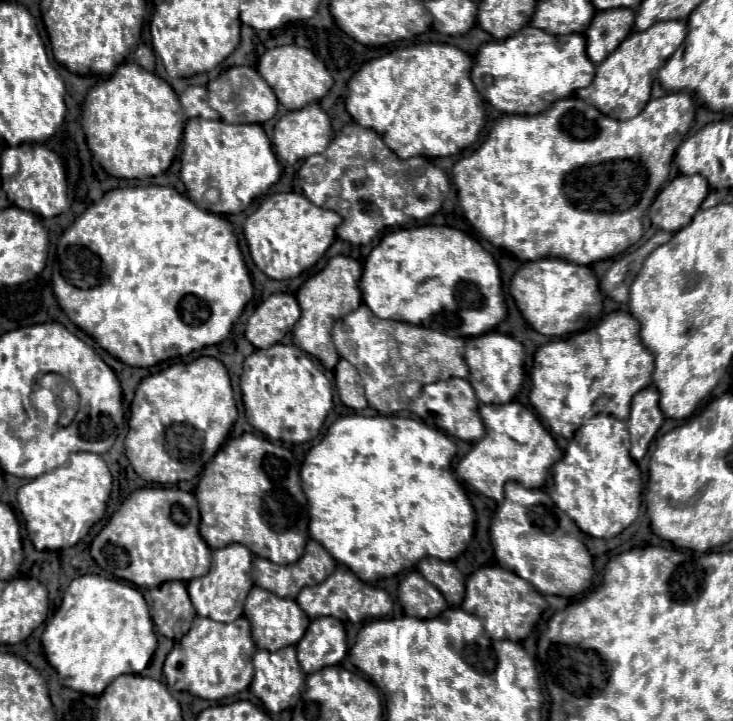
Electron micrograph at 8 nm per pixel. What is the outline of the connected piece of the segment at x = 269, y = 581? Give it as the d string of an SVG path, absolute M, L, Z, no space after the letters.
M307 542L305 554L287 566L273 564L265 558L253 558L253 570L251 578L257 586L283 596L283 598L295 598L303 586L321 584L325 576L329 576L335 570L335 560L327 554L327 550L315 542Z

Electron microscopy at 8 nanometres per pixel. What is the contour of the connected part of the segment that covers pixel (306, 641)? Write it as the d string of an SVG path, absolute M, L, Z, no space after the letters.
M315 618L297 644L297 660L307 674L339 664L347 654L345 628L337 618Z

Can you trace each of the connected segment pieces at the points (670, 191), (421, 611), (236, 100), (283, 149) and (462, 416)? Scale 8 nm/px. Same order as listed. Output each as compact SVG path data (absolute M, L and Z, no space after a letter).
M677 176L651 204L649 220L659 230L677 232L691 222L707 194L709 186L703 176Z
M411 570L401 580L397 596L405 614L415 618L435 618L447 608L441 592L437 592L437 588L433 588L417 570Z
M233 66L207 84L209 104L227 124L263 124L277 114L277 98L255 68Z
M312 103L301 110L287 112L273 130L272 145L277 159L282 165L295 164L299 160L305 160L313 154L325 152L331 140L331 122L329 116L323 112L319 103Z
M449 378L443 382L423 386L421 394L409 404L409 410L413 414L417 414L431 428L439 428L453 438L459 438L465 442L475 442L475 440L481 440L481 436L485 436L483 420L479 416L479 400L477 400L471 384L465 378Z

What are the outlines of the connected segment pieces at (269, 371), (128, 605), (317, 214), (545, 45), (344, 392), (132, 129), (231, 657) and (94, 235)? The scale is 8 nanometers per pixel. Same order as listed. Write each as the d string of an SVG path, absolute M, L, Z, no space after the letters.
M275 344L247 356L239 386L249 424L275 442L303 444L313 440L333 408L331 380L305 350L293 344Z
M97 574L79 576L67 586L63 602L47 622L41 642L49 664L59 674L59 682L91 696L99 696L121 674L143 672L157 648L143 594L123 580Z
M289 192L267 196L261 206L245 220L243 232L257 268L269 278L287 280L297 278L327 252L335 240L335 228L339 224L341 216L337 212L315 206L303 194Z
M525 26L521 32L507 40L499 42L487 42L479 48L471 80L477 88L477 92L491 102L497 110L505 114L539 114L547 110L555 100L573 96L579 88L585 88L591 84L595 76L595 64L589 60L585 52L585 36L583 34L567 34L567 36L551 36L539 28Z
M339 360L339 364L335 366L335 386L345 406L355 408L355 410L367 408L361 376L347 360Z
M135 62L121 64L107 80L95 84L87 94L87 102L83 104L83 114L81 114L81 128L85 132L87 146L93 158L115 178L145 180L163 174L175 158L175 152L181 142L183 126L185 126L185 114L173 88L157 74L141 68Z
M197 616L191 630L175 643L165 658L165 680L171 690L191 692L205 700L221 700L239 694L253 680L253 654L257 646L251 638L251 626L245 618L221 624L211 618Z
M167 186L123 187L107 192L99 202L91 204L63 232L63 236L59 238L59 244L57 244L57 256L59 256L59 268L53 276L53 292L57 296L57 302L63 308L63 312L69 316L69 320L73 324L77 324L81 330L85 330L91 338L95 338L99 342L99 346L105 348L111 356L119 358L123 364L137 366L137 368L149 368L153 364L159 364L159 362L165 362L165 360L171 360L177 356L187 356L193 350L201 350L205 346L223 342L229 336L233 322L241 316L245 304L253 298L253 284L251 284L249 272L245 268L237 238L231 230L231 224L219 214L197 208L187 196L183 196L177 190L167 188Z

